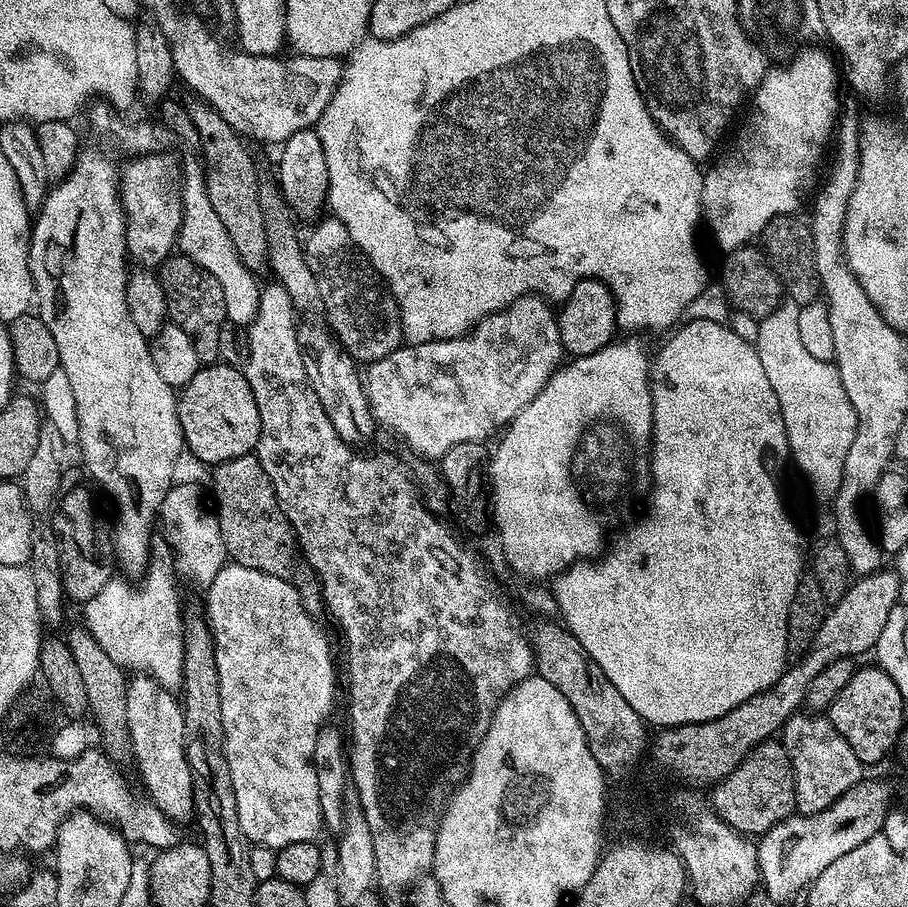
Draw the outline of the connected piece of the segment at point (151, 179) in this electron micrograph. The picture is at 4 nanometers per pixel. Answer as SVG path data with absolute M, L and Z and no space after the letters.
M144 154L132 158L128 165L123 165L118 176L120 201L124 207L126 222L126 242L128 255L137 265L152 270L167 258L177 247L180 224L183 222L183 210L178 199L177 189L172 189L172 175L178 172L177 161L165 154Z

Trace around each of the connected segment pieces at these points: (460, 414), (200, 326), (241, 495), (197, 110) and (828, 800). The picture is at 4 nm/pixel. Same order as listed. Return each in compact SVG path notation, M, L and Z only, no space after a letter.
M529 294L515 300L509 308L503 308L501 312L490 314L464 336L459 336L453 340L435 340L425 344L408 344L407 346L394 349L390 354L371 361L367 365L368 376L366 372L362 383L364 385L364 393L368 396L368 408L372 411L372 417L376 419L377 425L381 429L385 428L386 431L393 432L396 436L401 436L417 452L415 454L417 457L425 458L430 462L436 462L439 461L441 456L446 454L446 450L450 450L450 446L454 446L458 442L487 441L487 436L495 428L500 430L511 424L512 419L544 388L544 383L550 379L561 363L560 356L562 357L562 349L560 347L558 322L554 315L553 305L543 296Z
M188 262L184 266L172 272L172 288L170 284L167 289L168 315L171 323L190 334L190 342L194 342L194 350L198 353L201 365L215 364L221 359L219 334L226 327L228 319L223 292L215 278L196 264Z
M255 454L230 458L211 469L212 488L216 491L214 511L222 530L222 542L226 542L229 557L250 570L262 570L262 574L291 577L297 571L298 541L278 498L274 486L262 470Z
M198 98L186 104L186 109L201 138L201 154L205 166L205 182L210 203L229 231L234 247L242 262L251 270L259 270L268 264L268 243L264 215L260 209L260 185L262 177L256 173L256 164L244 145L245 137L231 128L226 118Z
M797 714L785 722L782 729L782 743L790 758L790 766L794 774L795 811L801 816L818 814L826 810L850 786L854 786L862 778L862 765L850 750L850 742L834 730L832 723L824 714Z

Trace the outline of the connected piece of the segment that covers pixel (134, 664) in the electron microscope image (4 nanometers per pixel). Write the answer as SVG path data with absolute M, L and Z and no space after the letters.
M153 533L144 582L136 586L119 576L109 577L102 590L82 606L84 627L120 668L148 675L170 693L181 693L185 619L180 610L175 552L161 533Z

